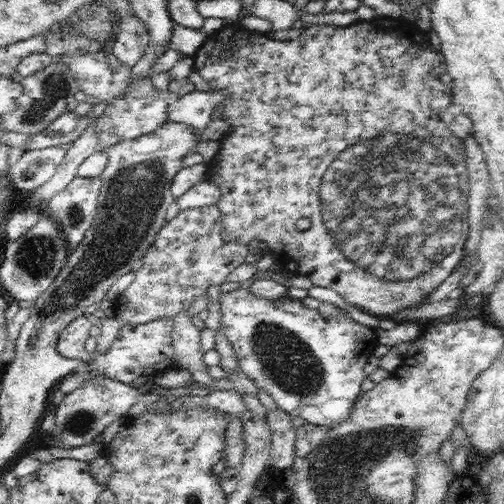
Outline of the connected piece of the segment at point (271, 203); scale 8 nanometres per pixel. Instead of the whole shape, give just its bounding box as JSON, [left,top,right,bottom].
[194,17,471,322]

